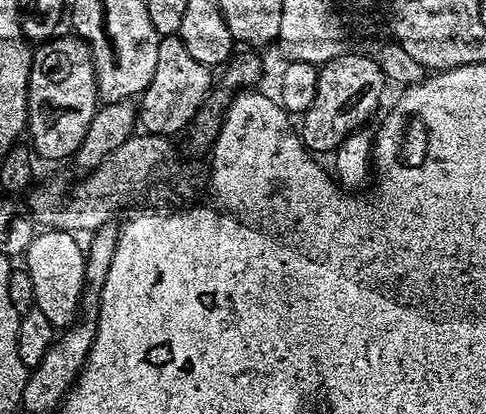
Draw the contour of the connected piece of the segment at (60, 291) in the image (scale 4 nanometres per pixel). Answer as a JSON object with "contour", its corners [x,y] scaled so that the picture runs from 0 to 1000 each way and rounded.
{"contour":[[[97,551],[76,560],[49,614],[49,645],[62,659],[70,696],[70,737],[93,758],[109,792],[130,795],[154,778],[173,703],[175,604],[150,560]]]}

